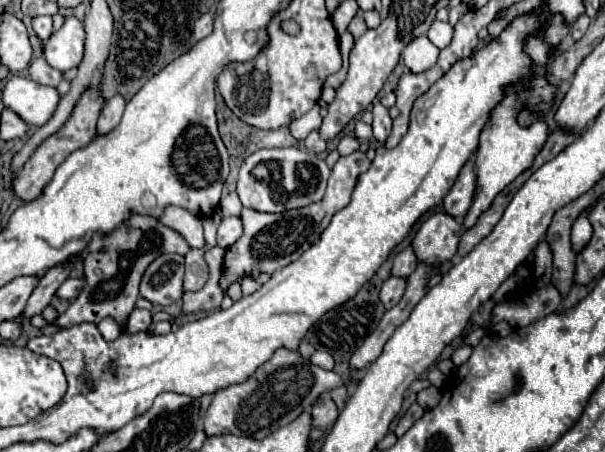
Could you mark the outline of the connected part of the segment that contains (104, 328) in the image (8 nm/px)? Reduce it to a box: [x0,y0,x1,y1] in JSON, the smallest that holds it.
[99,316,121,340]

